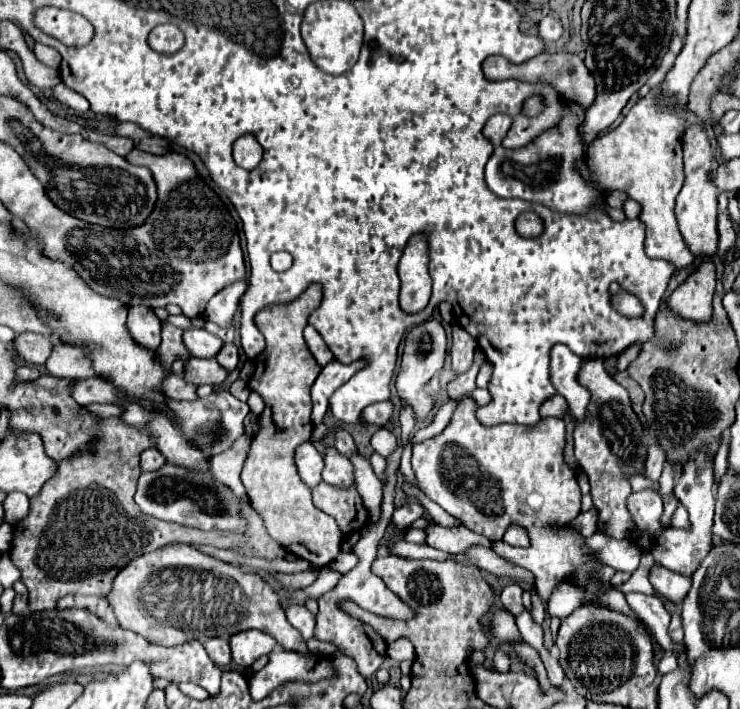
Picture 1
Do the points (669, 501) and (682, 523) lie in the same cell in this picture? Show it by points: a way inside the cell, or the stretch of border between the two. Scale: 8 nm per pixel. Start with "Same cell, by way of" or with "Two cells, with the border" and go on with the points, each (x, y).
Two cells, with the border (671, 528), (671, 520), (679, 504)

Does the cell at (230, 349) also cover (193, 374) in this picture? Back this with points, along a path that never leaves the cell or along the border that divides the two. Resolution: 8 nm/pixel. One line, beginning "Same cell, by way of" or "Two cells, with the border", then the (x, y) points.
Two cells, with the border (216, 358), (218, 360), (218, 363), (220, 363), (220, 365), (222, 365), (222, 367), (224, 367), (224, 369), (226, 369), (226, 371), (229, 372)

